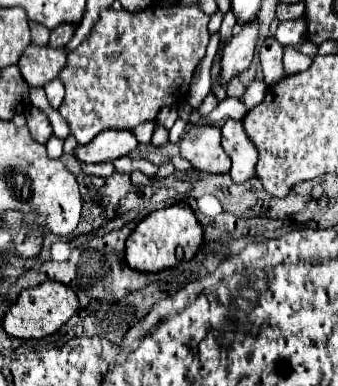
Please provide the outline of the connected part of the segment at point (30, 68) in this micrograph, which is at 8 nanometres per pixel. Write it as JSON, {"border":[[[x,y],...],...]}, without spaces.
{"border":[[[27,47],[23,59],[19,61],[19,69],[23,79],[31,87],[43,87],[45,83],[59,77],[61,69],[67,65],[69,51],[53,49],[53,47]]]}

